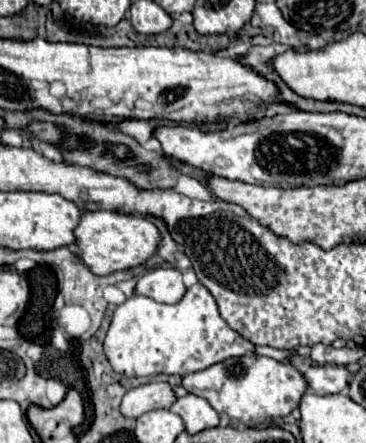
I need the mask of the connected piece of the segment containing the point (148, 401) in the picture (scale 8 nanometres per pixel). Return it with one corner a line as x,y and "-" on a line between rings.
150,382
138,388
132,388
122,398
120,412
126,418
138,418
144,412
156,408
170,408
176,402
174,388
168,382

